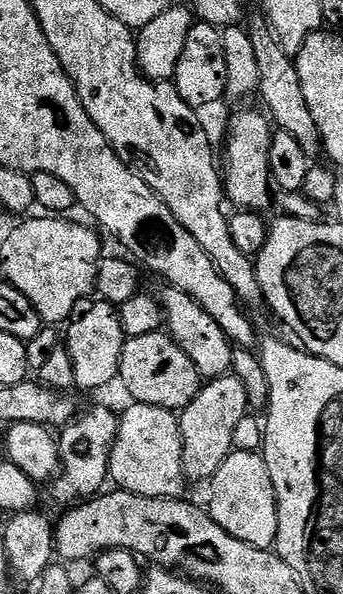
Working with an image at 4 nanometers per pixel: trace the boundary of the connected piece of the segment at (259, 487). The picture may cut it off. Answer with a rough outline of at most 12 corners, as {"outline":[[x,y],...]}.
{"outline":[[229,452],[207,510],[231,537],[277,541],[275,485],[264,454]]}

